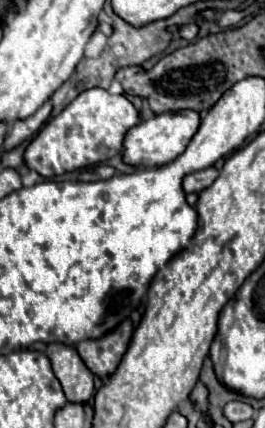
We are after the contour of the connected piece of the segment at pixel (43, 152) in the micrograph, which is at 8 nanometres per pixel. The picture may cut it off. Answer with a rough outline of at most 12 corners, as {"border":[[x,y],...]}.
{"border":[[87,89],[37,133],[25,163],[43,177],[119,155],[139,113]]}

